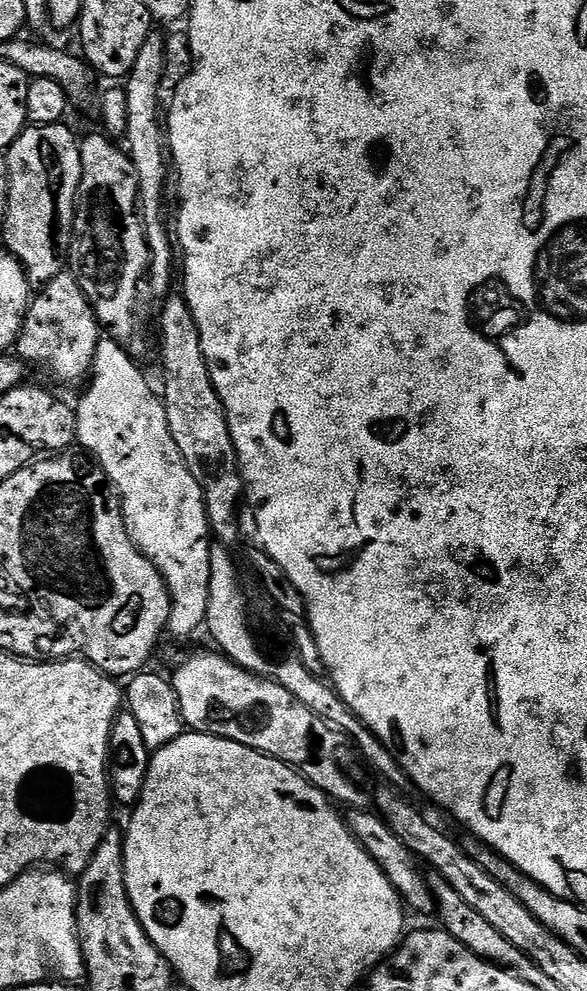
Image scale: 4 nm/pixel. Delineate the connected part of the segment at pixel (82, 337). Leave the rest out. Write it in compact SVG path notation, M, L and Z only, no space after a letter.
M65 270L31 297L14 352L25 365L37 364L60 380L80 380L91 373L101 335L102 326L96 321L86 294L82 294L82 286L78 286L71 271Z

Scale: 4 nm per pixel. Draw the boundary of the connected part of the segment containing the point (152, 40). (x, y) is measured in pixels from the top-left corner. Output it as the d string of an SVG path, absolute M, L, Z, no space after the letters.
M159 34L148 36L146 42L142 42L142 50L138 50L138 59L135 60L123 85L126 94L126 130L123 139L128 140L126 151L134 162L134 170L138 174L140 191L138 211L144 221L144 232L148 235L150 284L152 280L152 292L157 298L169 295L168 283L172 280L172 248L174 252L174 240L170 235L169 225L167 228L160 221L160 211L164 208L164 183L168 180L168 172L170 176L170 164L166 159L166 132L162 127L162 104L160 108L164 43L165 37Z

